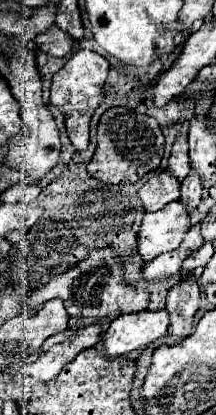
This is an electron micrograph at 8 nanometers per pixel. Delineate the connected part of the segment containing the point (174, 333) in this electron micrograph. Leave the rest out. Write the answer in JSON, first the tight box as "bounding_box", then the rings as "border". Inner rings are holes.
{"bounding_box":[163,276,199,344],"border":[[[183,276],[179,284],[173,286],[173,290],[167,296],[167,312],[171,316],[169,334],[163,340],[163,344],[177,344],[193,330],[193,316],[199,310],[199,286],[193,278]]]}

